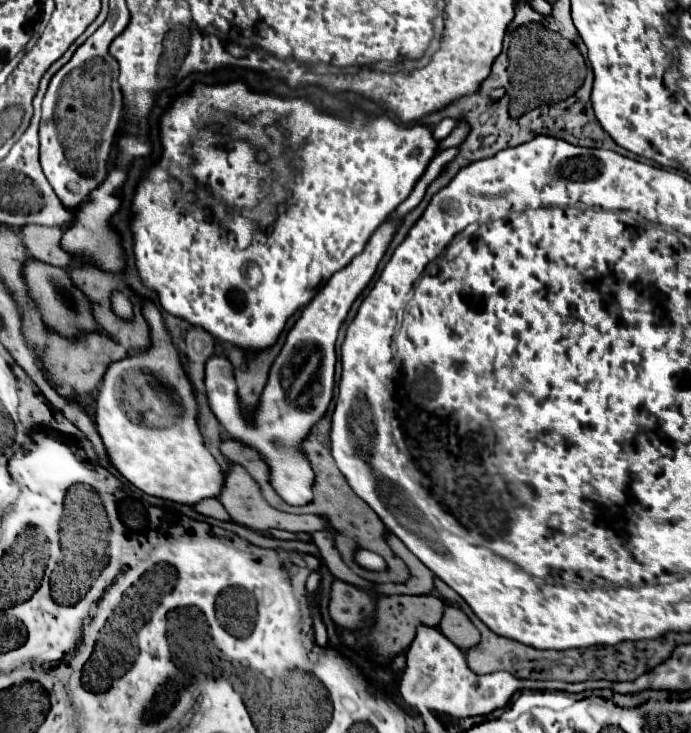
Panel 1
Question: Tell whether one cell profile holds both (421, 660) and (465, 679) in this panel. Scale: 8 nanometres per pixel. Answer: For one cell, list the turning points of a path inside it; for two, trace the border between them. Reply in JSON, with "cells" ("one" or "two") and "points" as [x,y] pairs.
{"cells":"one","points":[[438,662],[451,677]]}

